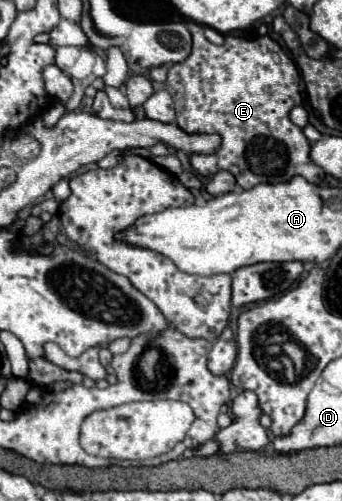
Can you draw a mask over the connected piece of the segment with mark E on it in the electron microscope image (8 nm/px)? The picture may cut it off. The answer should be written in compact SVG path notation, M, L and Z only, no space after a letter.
M189 21L187 27L193 35L193 51L185 63L171 65L167 75L167 93L173 97L177 113L175 125L185 133L217 133L221 137L221 147L215 153L190 155L193 171L203 177L221 170L230 171L243 189L251 189L259 183L285 183L295 175L305 177L313 185L323 185L325 171L309 159L311 143L303 135L303 129L289 119L289 111L301 105L299 71L292 57L267 35L253 41L227 35L223 45L213 45L205 39L201 25Z

